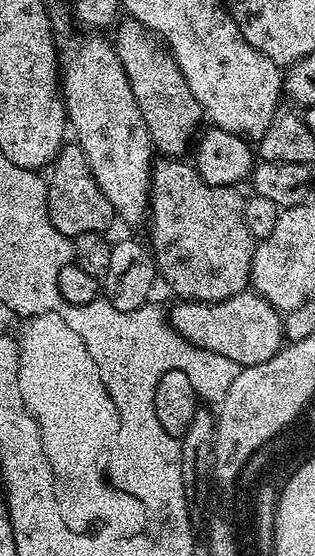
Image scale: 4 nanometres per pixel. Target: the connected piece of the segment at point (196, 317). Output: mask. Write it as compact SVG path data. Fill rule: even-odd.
M246 290L235 294L231 298L221 300L218 304L203 304L200 302L177 302L173 312L168 313L169 323L184 340L189 340L195 347L203 350L211 350L215 354L223 354L223 358L231 358L231 362L240 364L246 368L267 362L275 353L283 347L285 329L283 316L260 293L254 290Z

